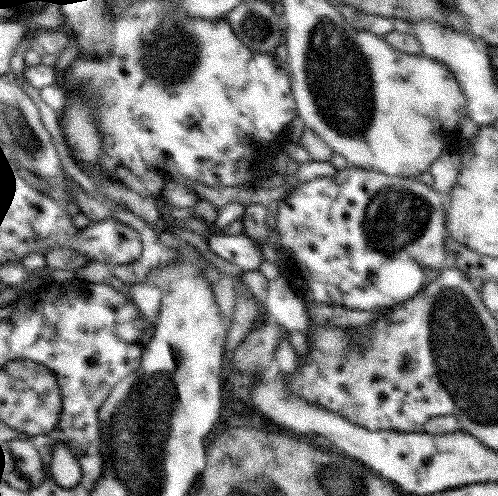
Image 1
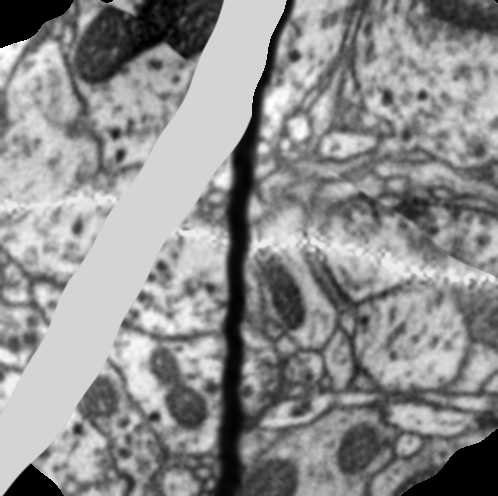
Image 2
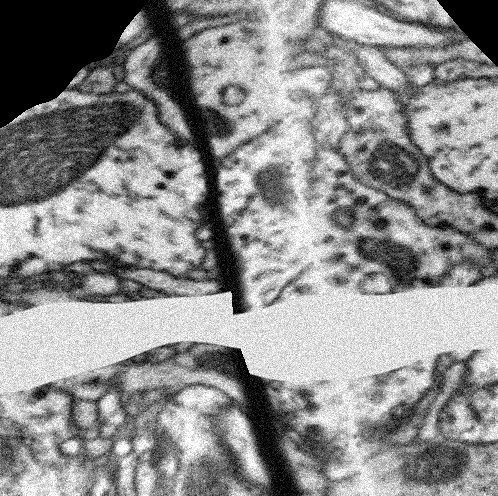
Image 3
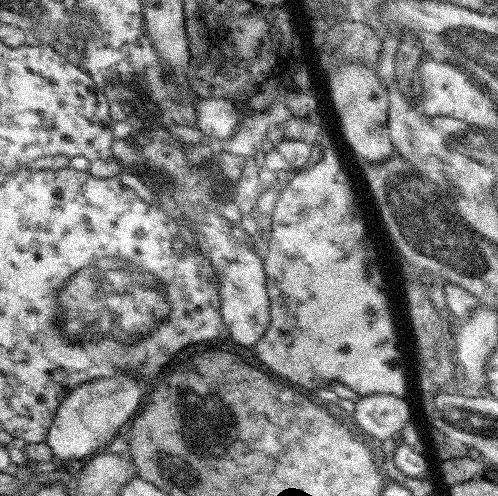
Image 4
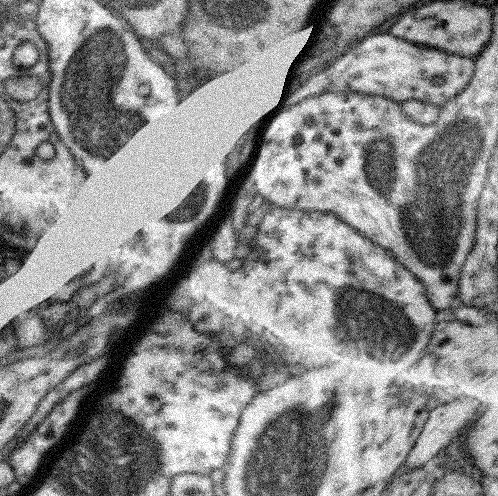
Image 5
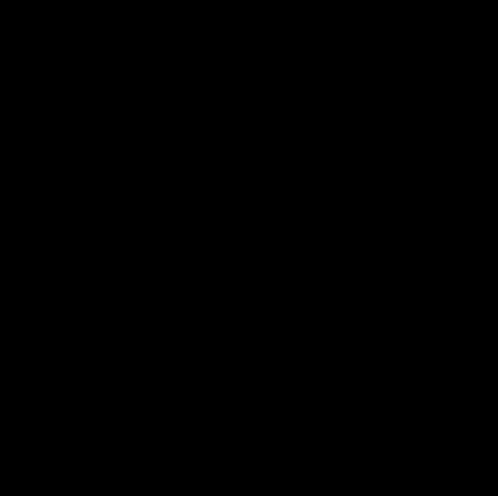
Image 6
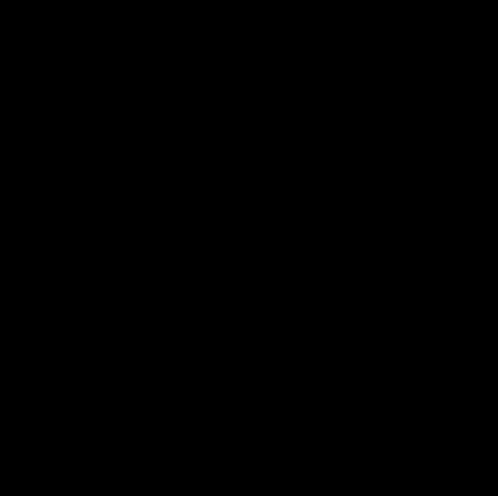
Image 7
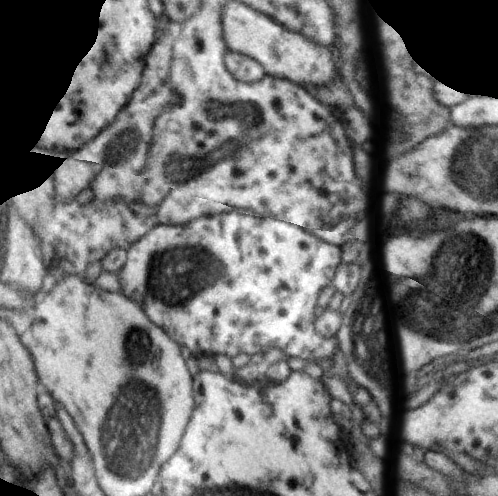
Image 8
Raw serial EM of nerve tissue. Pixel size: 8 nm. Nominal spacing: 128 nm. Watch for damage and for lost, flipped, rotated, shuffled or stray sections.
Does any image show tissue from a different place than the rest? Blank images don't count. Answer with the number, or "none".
none

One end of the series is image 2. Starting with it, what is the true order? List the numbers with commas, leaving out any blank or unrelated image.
2, 3, 8, 5, 1, 4

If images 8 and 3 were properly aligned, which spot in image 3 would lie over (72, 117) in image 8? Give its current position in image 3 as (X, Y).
(438, 132)

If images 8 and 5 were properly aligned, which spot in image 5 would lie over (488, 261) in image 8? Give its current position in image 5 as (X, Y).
(82, 50)

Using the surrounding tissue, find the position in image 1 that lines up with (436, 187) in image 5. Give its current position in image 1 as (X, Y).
(459, 358)

